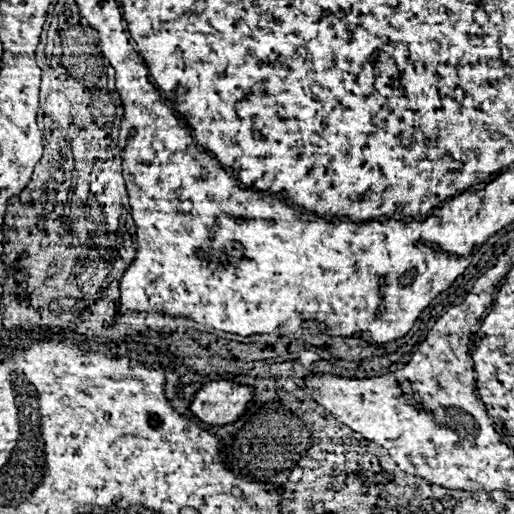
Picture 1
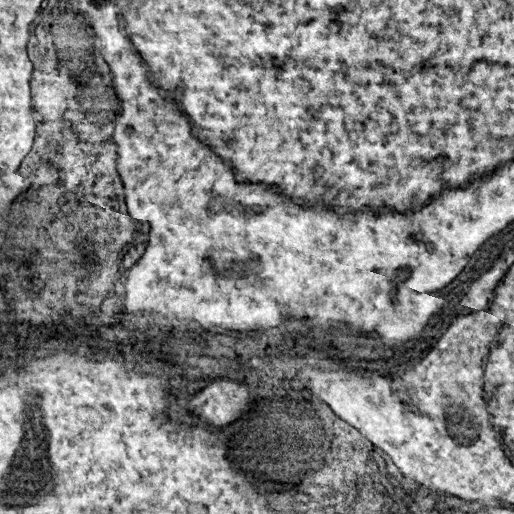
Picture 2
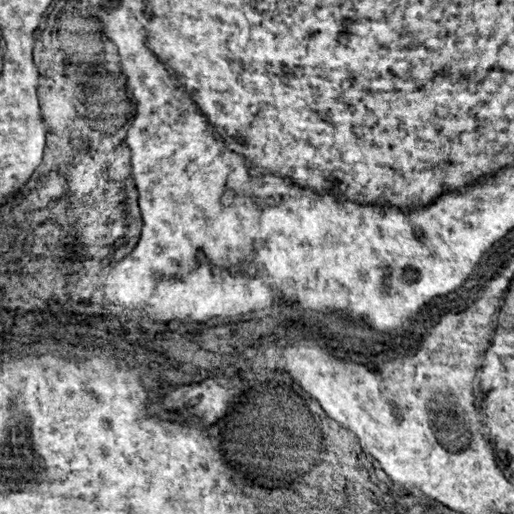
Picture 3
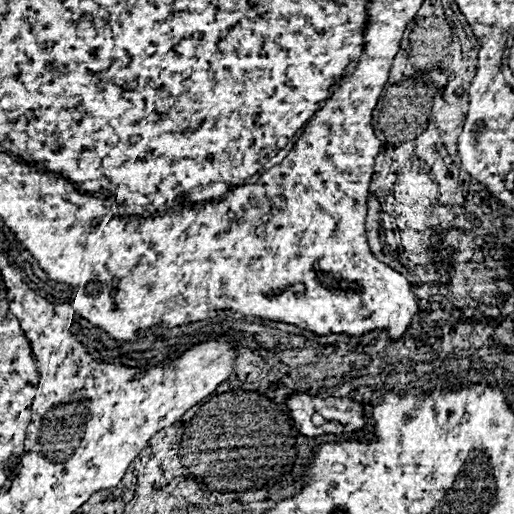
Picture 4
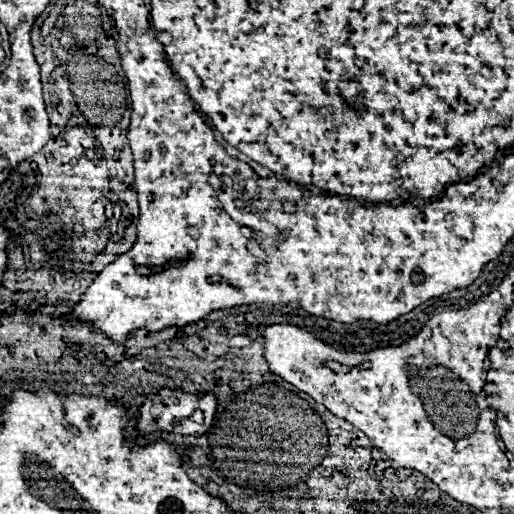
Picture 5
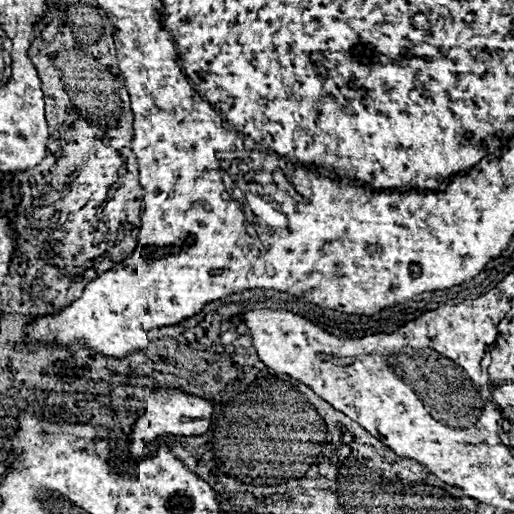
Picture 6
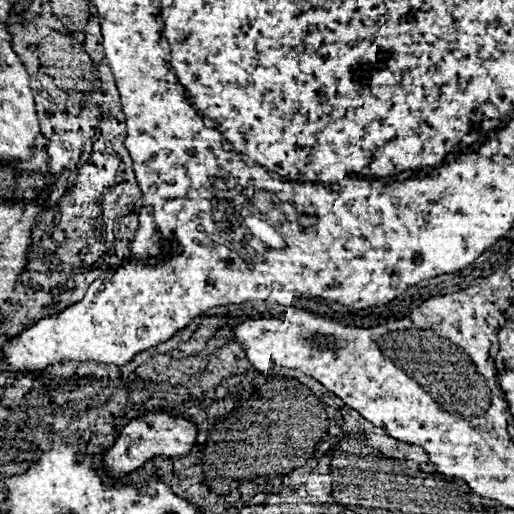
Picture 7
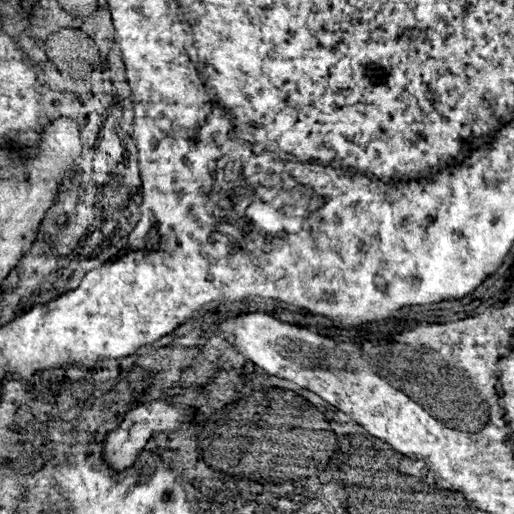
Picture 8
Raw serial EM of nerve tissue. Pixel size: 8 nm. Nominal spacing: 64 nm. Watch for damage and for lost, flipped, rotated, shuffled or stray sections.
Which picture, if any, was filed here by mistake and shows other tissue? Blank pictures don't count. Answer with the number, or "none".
none

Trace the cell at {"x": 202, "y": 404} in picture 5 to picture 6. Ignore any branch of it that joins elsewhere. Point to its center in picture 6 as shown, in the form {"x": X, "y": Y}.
{"x": 171, "y": 412}

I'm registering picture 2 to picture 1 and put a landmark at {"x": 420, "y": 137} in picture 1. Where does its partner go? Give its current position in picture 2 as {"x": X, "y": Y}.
{"x": 414, "y": 136}

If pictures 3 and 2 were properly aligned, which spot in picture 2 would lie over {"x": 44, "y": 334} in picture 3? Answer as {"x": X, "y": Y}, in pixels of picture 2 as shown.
{"x": 58, "y": 348}

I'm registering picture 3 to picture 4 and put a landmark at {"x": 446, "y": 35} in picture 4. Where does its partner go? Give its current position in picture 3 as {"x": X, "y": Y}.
{"x": 63, "y": 25}

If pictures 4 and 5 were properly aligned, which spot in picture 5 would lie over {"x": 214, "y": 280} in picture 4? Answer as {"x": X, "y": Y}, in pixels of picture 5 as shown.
{"x": 299, "y": 276}

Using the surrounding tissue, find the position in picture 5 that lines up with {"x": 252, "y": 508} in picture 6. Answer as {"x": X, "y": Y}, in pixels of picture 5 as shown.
{"x": 249, "y": 513}

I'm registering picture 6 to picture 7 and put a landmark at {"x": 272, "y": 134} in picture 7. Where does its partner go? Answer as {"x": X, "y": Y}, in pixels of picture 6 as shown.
{"x": 276, "y": 109}

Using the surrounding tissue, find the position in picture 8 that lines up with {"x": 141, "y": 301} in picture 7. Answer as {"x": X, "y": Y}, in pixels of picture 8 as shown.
{"x": 140, "y": 296}

